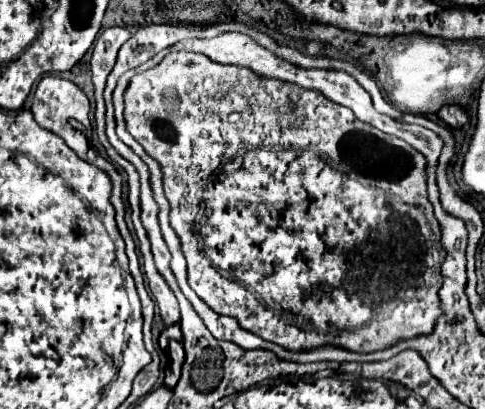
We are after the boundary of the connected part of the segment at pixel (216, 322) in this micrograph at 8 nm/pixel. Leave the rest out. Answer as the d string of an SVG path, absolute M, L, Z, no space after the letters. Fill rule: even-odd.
M181 264L181 272L177 272L175 278L177 278L177 284L179 284L181 292L185 294L185 298L193 304L193 308L197 308L197 314L205 320L207 328L241 328L237 320L233 320L231 316L221 316L221 314L213 312L203 300L199 300L199 296L187 284L187 264Z

